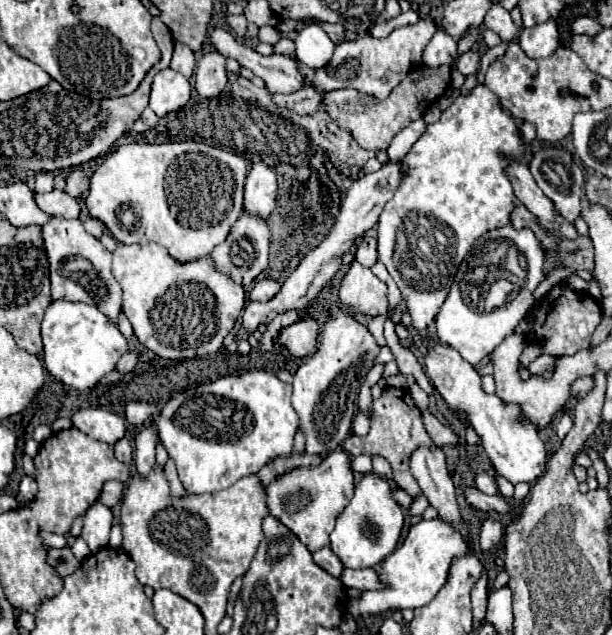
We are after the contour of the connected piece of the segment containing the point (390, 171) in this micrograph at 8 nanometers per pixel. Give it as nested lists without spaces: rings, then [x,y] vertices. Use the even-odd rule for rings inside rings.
[[[386,163],[380,171],[376,173],[368,173],[362,179],[356,179],[352,183],[352,187],[346,193],[346,199],[340,207],[340,215],[336,219],[336,223],[332,225],[332,231],[324,237],[324,241],[314,247],[310,253],[306,253],[306,257],[300,261],[300,265],[292,271],[292,275],[284,281],[280,293],[266,301],[266,303],[258,303],[258,301],[248,301],[248,305],[244,307],[242,319],[244,319],[244,327],[248,333],[256,331],[258,323],[270,323],[276,315],[290,311],[290,309],[304,309],[318,293],[320,289],[342,269],[342,255],[346,255],[346,251],[350,251],[350,247],[354,245],[354,239],[358,239],[358,235],[364,235],[368,229],[372,229],[378,221],[378,215],[382,213],[382,207],[394,197],[396,187],[400,185],[400,163]]]

